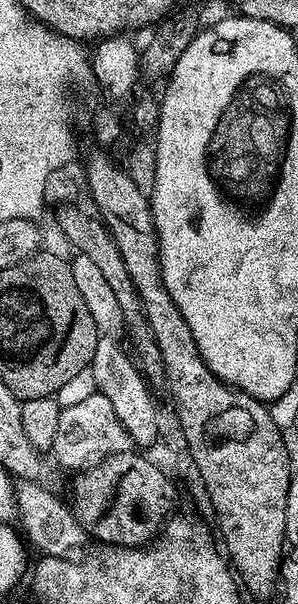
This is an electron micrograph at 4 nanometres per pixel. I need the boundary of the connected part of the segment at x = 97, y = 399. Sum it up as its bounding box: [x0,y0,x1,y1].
[51,391,133,470]

